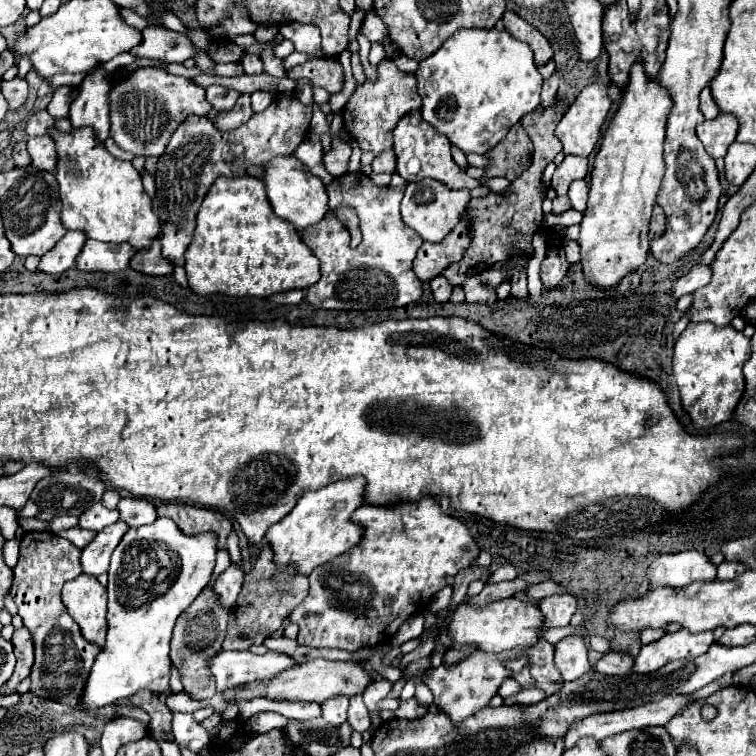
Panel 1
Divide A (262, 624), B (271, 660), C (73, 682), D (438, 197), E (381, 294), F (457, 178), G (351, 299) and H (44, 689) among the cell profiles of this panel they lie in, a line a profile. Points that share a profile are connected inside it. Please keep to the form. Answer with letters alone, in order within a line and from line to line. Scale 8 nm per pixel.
A
B
C H
D
E G
F

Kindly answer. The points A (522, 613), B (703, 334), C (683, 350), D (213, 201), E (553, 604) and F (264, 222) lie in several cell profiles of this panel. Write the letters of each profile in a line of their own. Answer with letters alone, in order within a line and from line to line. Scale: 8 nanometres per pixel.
A
B C
D F
E

